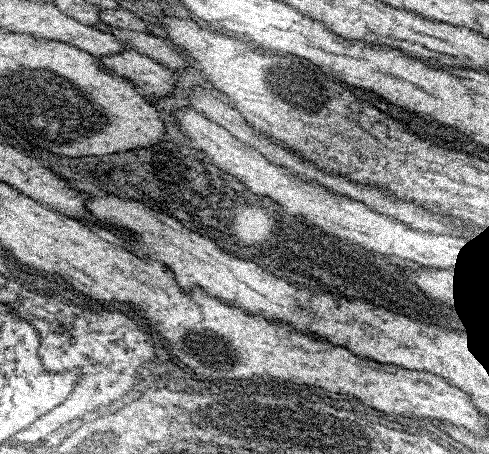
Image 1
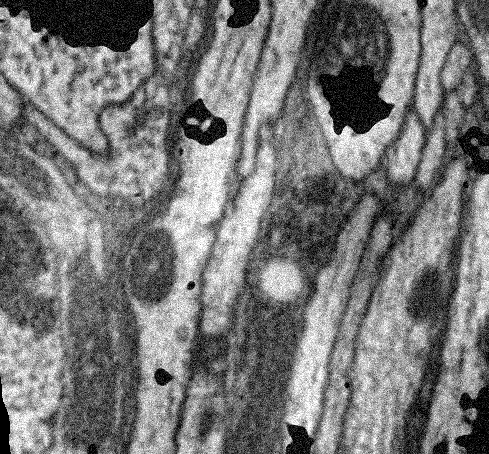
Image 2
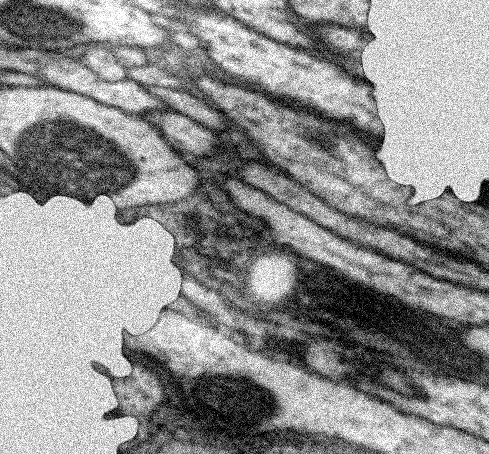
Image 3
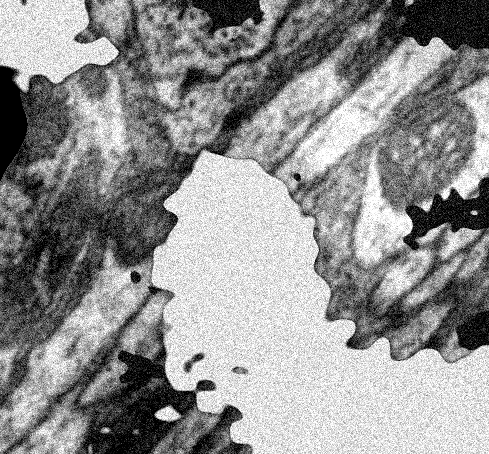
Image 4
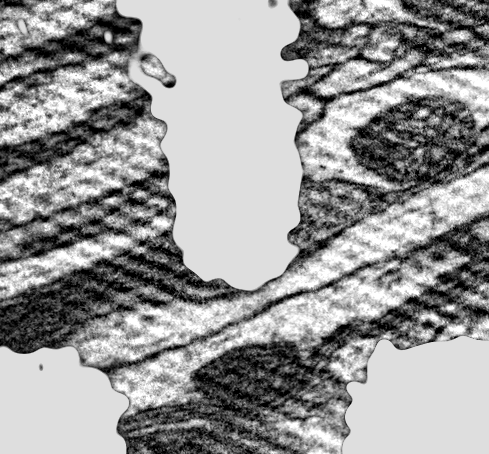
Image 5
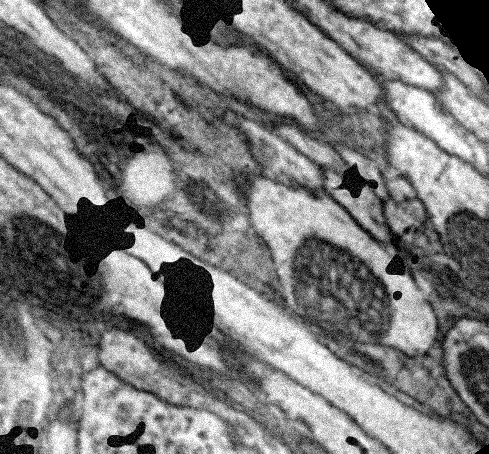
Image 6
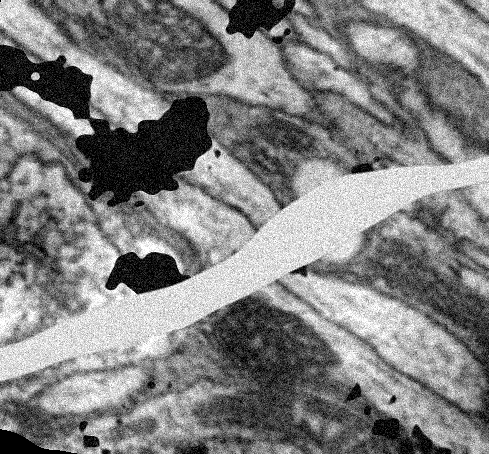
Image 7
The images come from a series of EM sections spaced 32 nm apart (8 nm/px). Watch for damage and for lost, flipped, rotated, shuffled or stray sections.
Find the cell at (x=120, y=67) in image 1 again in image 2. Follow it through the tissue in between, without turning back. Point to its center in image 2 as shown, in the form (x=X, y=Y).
(x=401, y=160)

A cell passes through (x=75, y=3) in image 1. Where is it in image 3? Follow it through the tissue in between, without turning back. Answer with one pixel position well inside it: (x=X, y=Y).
(x=108, y=67)

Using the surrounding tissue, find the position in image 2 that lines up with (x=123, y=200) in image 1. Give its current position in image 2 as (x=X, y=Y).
(x=278, y=149)

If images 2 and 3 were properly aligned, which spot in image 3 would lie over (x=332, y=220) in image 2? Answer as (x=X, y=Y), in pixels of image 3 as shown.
(x=224, y=215)

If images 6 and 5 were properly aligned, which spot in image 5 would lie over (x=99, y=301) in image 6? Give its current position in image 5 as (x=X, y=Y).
(x=301, y=354)

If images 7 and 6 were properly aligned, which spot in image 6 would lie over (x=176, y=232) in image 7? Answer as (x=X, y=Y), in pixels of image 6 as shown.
(x=148, y=329)

